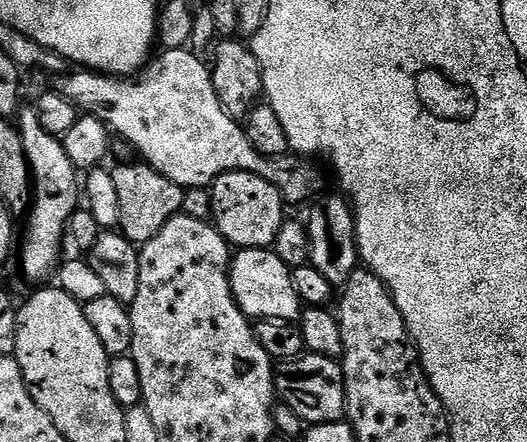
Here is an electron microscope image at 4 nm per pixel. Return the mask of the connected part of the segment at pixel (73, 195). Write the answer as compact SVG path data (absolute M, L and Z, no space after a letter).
M24 107L18 113L18 128L22 135L22 147L26 147L26 155L28 156L28 165L32 168L32 179L34 182L34 196L31 206L26 214L28 226L24 229L24 246L20 249L20 269L24 272L24 277L28 281L40 281L36 283L44 283L48 276L55 274L62 264L62 256L60 252L64 249L64 241L66 245L66 234L68 231L68 220L78 208L78 202L82 197L82 181L78 178L78 170L74 167L74 163L70 161L70 155L66 153L66 147L63 140L54 135L50 135L50 131L46 131L46 127L42 127L41 120L38 119L38 111L35 107Z

